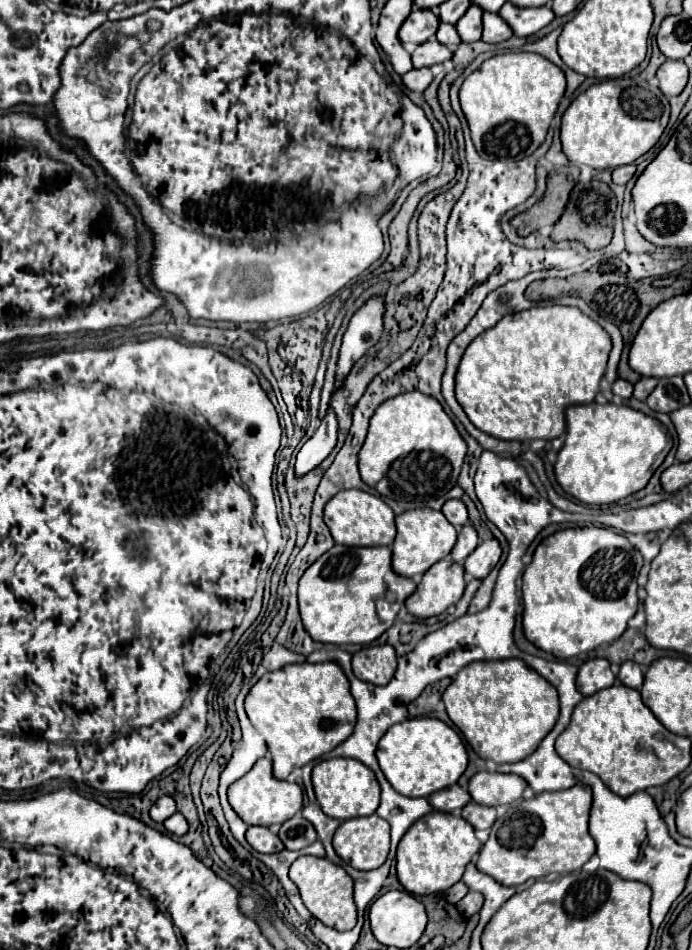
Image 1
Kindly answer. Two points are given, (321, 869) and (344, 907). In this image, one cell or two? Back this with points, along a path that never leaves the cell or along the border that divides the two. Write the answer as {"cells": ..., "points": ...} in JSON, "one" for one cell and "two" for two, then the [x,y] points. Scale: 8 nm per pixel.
{"cells":"one","points":[[316,888]]}

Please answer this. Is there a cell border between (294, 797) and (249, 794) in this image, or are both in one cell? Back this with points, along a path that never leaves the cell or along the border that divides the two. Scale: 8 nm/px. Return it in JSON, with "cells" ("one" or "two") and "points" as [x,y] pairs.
{"cells":"one","points":[[286,799],[269,794],[259,803]]}

